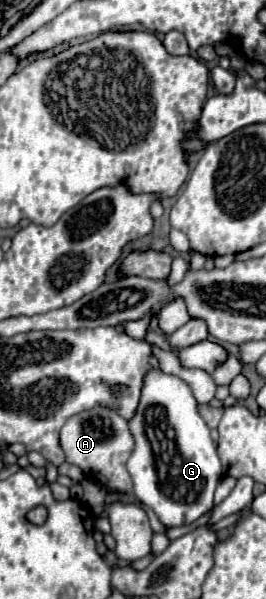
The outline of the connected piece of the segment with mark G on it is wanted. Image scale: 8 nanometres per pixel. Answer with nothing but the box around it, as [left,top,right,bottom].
[127,369,221,527]

